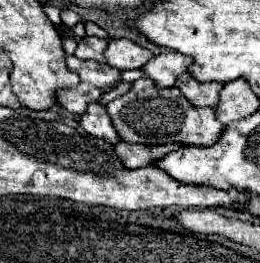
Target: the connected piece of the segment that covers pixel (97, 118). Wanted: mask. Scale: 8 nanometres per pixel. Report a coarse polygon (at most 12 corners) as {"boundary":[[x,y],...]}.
{"boundary":[[89,105],[79,123],[93,137],[121,141],[103,105]]}

